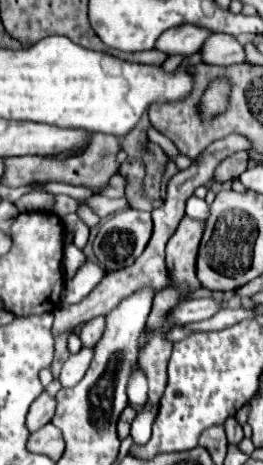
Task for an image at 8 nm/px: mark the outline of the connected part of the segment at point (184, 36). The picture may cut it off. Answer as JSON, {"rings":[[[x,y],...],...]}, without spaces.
{"rings":[[[184,24],[184,26],[176,26],[160,34],[154,48],[164,52],[166,56],[174,56],[174,54],[192,56],[200,50],[200,46],[204,44],[208,36],[210,36],[208,30],[192,26],[192,24]]]}

